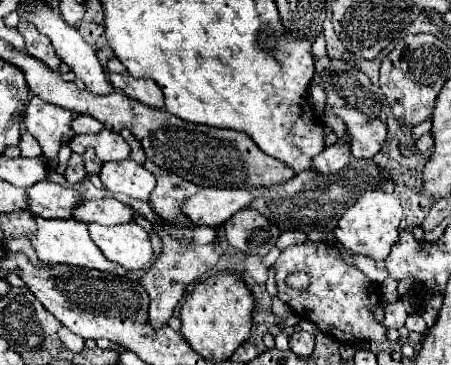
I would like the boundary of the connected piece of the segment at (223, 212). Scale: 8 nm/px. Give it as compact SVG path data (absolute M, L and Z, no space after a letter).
M203 187L189 201L185 201L183 213L195 225L219 227L237 211L249 207L251 201L253 201L251 189Z

